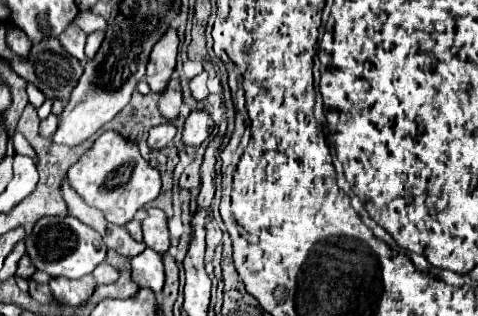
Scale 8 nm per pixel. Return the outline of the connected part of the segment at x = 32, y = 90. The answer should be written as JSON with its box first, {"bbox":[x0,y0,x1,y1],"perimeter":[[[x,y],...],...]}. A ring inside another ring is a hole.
{"bbox":[26,82,44,108],"perimeter":[[[26,82],[26,92],[28,92],[28,98],[30,98],[30,104],[40,108],[42,102],[44,102],[44,94],[32,82]]]}

